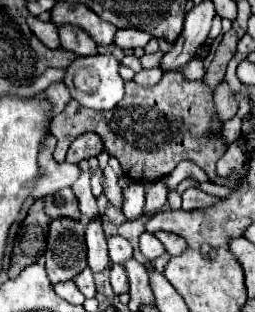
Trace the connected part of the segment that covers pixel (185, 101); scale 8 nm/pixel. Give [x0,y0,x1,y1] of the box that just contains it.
[50,72,226,182]

